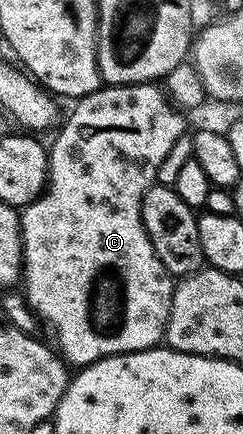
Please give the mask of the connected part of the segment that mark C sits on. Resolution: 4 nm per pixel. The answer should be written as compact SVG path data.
M156 82L152 83L118 83L116 85L102 85L98 91L85 95L79 100L76 100L72 104L73 112L64 119L60 124L61 132L53 139L53 147L48 148L47 154L49 156L49 178L47 180L47 186L41 196L33 203L29 204L28 207L24 208L20 212L21 217L21 265L23 268L23 294L27 302L29 302L29 308L32 309L33 314L37 316L38 320L42 324L50 323L53 326L53 335L57 338L55 342L56 350L59 352L62 359L65 360L66 364L74 365L88 365L94 363L96 359L106 359L109 355L126 355L132 351L148 351L150 347L156 347L164 340L165 337L165 326L169 320L169 314L171 313L171 297L173 296L173 288L175 286L174 276L170 275L169 271L163 265L163 261L159 261L159 257L155 253L155 249L151 245L151 241L147 237L147 229L143 225L141 220L141 202L143 197L149 192L149 187L157 183L157 170L159 165L163 165L163 157L167 157L167 152L171 150L171 145L175 145L175 141L179 141L181 135L186 134L187 127L185 127L185 119L180 110L171 102L169 96Z

